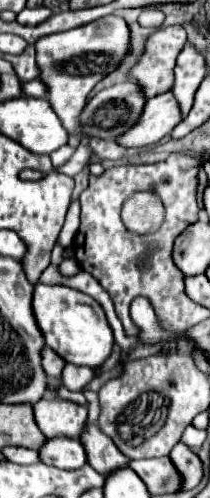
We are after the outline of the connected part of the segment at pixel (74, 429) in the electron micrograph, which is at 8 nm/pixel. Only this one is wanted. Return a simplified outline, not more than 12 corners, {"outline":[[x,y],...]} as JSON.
{"outline":[[68,400],[34,404],[38,428],[80,438],[88,408]]}

